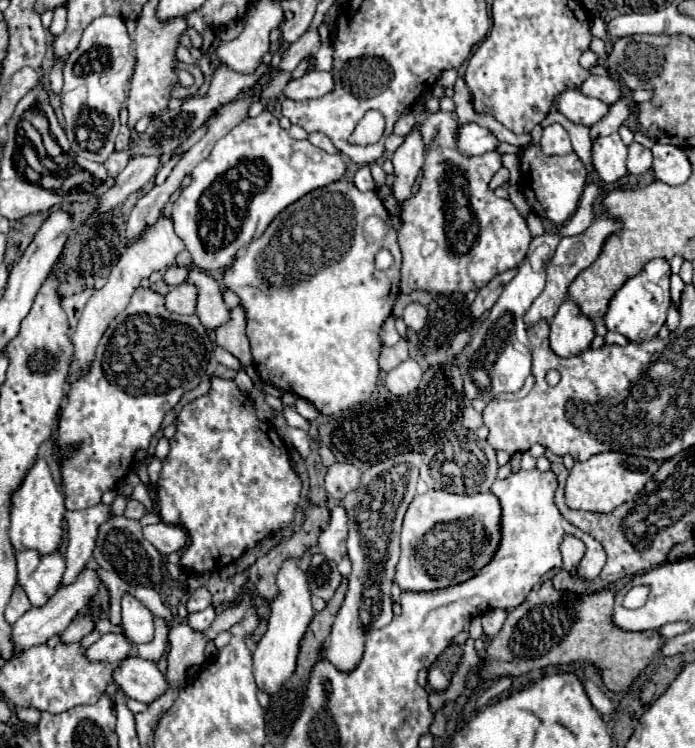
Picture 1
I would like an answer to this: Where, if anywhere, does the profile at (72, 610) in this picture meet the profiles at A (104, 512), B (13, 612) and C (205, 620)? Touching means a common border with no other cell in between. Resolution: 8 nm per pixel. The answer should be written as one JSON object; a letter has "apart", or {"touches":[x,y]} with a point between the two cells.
{"A":{"touches":[75,577]},"B":{"touches":[23,615]},"C":"apart"}

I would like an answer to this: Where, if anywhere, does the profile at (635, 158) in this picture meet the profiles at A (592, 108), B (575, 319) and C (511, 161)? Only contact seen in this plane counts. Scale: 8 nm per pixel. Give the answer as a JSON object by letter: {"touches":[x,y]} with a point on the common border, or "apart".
{"A":"apart","B":"apart","C":"apart"}

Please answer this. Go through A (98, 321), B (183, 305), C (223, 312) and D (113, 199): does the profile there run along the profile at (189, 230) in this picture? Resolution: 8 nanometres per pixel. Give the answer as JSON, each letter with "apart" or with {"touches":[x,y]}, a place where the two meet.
{"A":{"touches":[177,234]},"B":"apart","C":{"touches":[202,270]},"D":"apart"}

